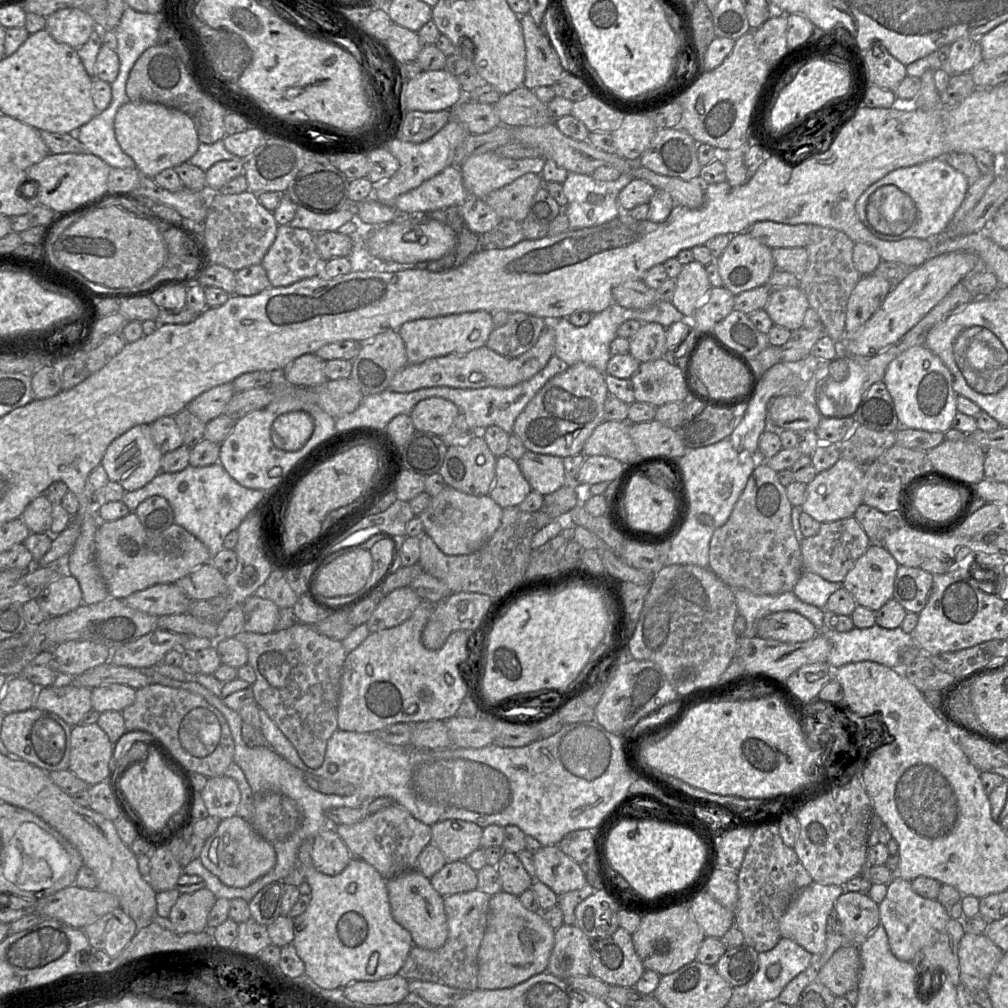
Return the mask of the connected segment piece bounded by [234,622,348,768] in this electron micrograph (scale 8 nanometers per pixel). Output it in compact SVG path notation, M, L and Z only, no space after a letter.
M299 622L288 629L274 631L267 634L242 631L241 633L235 635L234 638L240 641L248 650L247 663L253 668L256 675L256 680L252 684L252 692L255 702L261 709L264 709L267 712L269 717L276 723L276 725L281 729L285 736L291 741L303 762L310 768L320 767L324 761L327 741L331 737L331 735L338 729L337 706L341 688L341 675L344 661L348 654L345 651L342 642L322 635L315 629L313 629L313 627Z

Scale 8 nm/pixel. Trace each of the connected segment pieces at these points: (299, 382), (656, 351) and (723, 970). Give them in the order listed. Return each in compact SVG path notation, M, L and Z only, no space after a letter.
M315 353L303 354L281 372L282 378L285 382L295 386L321 385L328 380L325 375L325 363L326 361Z
M642 323L629 339L629 353L640 362L656 360L666 353L666 328L660 323Z
M744 943L726 950L715 967L732 987L742 986L758 971L758 954L754 948Z

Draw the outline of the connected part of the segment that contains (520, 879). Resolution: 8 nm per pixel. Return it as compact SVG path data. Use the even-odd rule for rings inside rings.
M504 852L497 865L502 890L519 896L532 887L535 879L529 875L516 853Z

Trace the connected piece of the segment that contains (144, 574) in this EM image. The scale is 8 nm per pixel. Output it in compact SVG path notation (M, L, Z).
M135 512L114 521L102 521L95 534L96 563L110 596L124 599L148 587L175 583L210 562L207 547L195 535L173 523L154 538L148 538Z

